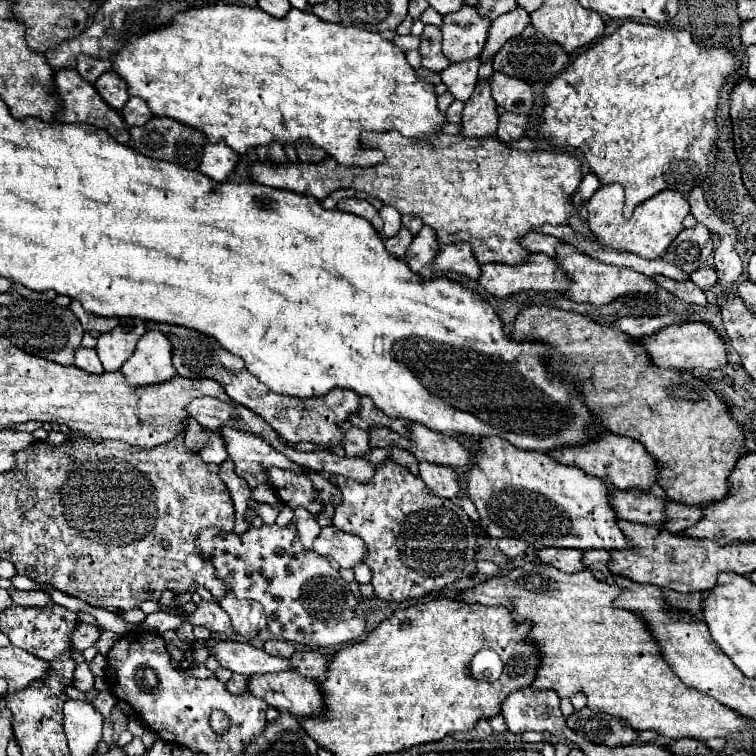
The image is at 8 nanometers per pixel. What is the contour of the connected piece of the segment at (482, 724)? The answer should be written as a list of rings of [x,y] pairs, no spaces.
[[[477,720],[477,724],[473,726],[473,730],[467,730],[467,732],[455,732],[453,736],[457,740],[483,740],[483,738],[489,738],[493,734],[491,726],[487,720]]]

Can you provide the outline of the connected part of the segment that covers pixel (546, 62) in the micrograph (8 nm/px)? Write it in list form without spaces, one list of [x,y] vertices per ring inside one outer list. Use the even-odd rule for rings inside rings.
[[[529,24],[521,34],[513,36],[509,42],[505,42],[505,46],[493,58],[493,68],[495,68],[495,72],[503,72],[513,78],[521,78],[523,82],[549,82],[567,66],[567,62],[569,62],[569,52],[565,52],[563,46],[545,38],[541,32],[537,32]]]

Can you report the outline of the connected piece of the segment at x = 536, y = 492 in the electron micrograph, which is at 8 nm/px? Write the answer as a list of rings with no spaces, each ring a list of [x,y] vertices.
[[[497,436],[479,438],[479,452],[481,454],[475,458],[473,466],[465,474],[465,482],[467,482],[467,496],[475,504],[481,518],[481,526],[487,536],[519,538],[535,548],[555,546],[555,548],[575,548],[575,550],[587,550],[587,548],[623,550],[627,546],[629,540],[625,540],[625,536],[621,534],[613,508],[609,506],[609,490],[605,482],[601,482],[599,478],[585,474],[577,466],[559,464],[553,458],[549,458],[545,452],[521,450]]]

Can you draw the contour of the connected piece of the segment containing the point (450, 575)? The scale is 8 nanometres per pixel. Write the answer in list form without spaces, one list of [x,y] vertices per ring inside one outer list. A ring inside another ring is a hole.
[[[387,458],[385,462],[375,464],[375,476],[365,484],[341,476],[335,478],[335,484],[343,494],[343,502],[335,508],[333,524],[363,538],[367,548],[367,556],[363,562],[373,572],[371,584],[377,598],[403,602],[411,598],[421,598],[429,592],[439,592],[459,580],[463,568],[473,560],[477,536],[473,532],[473,522],[463,512],[463,508],[453,500],[429,494],[425,482],[419,476],[411,474],[407,468],[395,464],[393,460]]]

